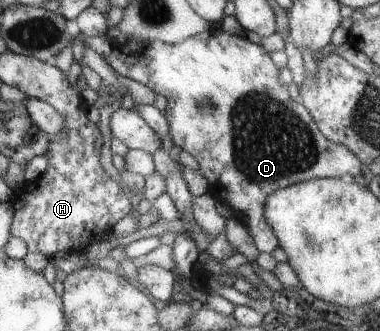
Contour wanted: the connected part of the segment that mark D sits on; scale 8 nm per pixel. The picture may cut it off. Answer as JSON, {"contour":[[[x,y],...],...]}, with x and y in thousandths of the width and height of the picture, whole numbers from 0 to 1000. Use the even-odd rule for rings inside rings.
{"contour":[[[558,85],[534,100],[495,112],[479,127],[463,133],[429,130],[418,121],[389,121],[389,118],[347,118],[334,121],[329,130],[295,130],[295,154],[282,166],[276,184],[282,196],[313,227],[353,239],[376,257],[387,257],[392,269],[400,269],[411,284],[432,287],[439,299],[442,314],[432,329],[434,353],[439,356],[447,405],[458,432],[471,435],[482,453],[492,462],[503,462],[518,492],[524,492],[526,523],[539,532],[547,547],[550,580],[561,583],[566,595],[579,607],[600,607],[608,613],[611,628],[621,640],[621,650],[634,656],[655,695],[666,728],[684,761],[711,764],[718,752],[734,746],[729,713],[718,704],[713,683],[700,671],[695,653],[697,604],[708,586],[716,586],[726,571],[766,559],[768,553],[795,550],[824,538],[895,538],[903,529],[926,529],[937,535],[947,523],[955,505],[950,502],[950,483],[905,438],[882,432],[879,426],[863,423],[834,384],[834,375],[818,360],[818,344],[808,335],[800,317],[792,317],[787,302],[776,305],[761,290],[755,263],[739,260],[729,248],[729,202],[708,160],[692,148],[682,133],[671,133],[655,124],[639,100],[605,103],[589,97],[584,88]],[[539,302],[555,302],[568,311],[568,332],[561,347],[532,350],[521,338],[521,317]]]}

